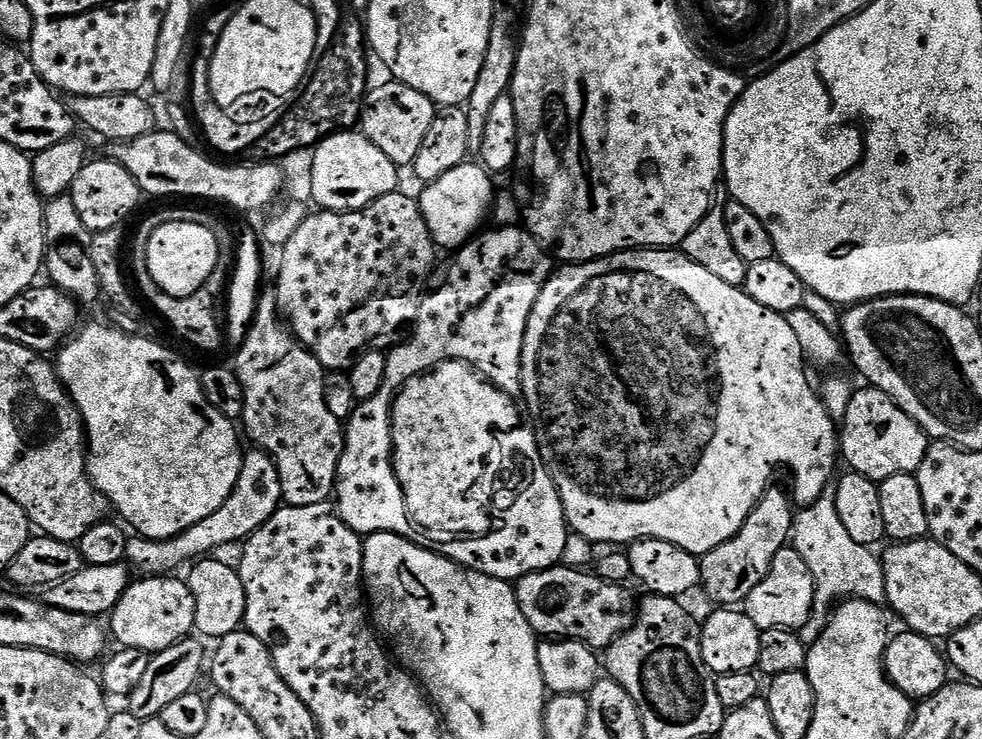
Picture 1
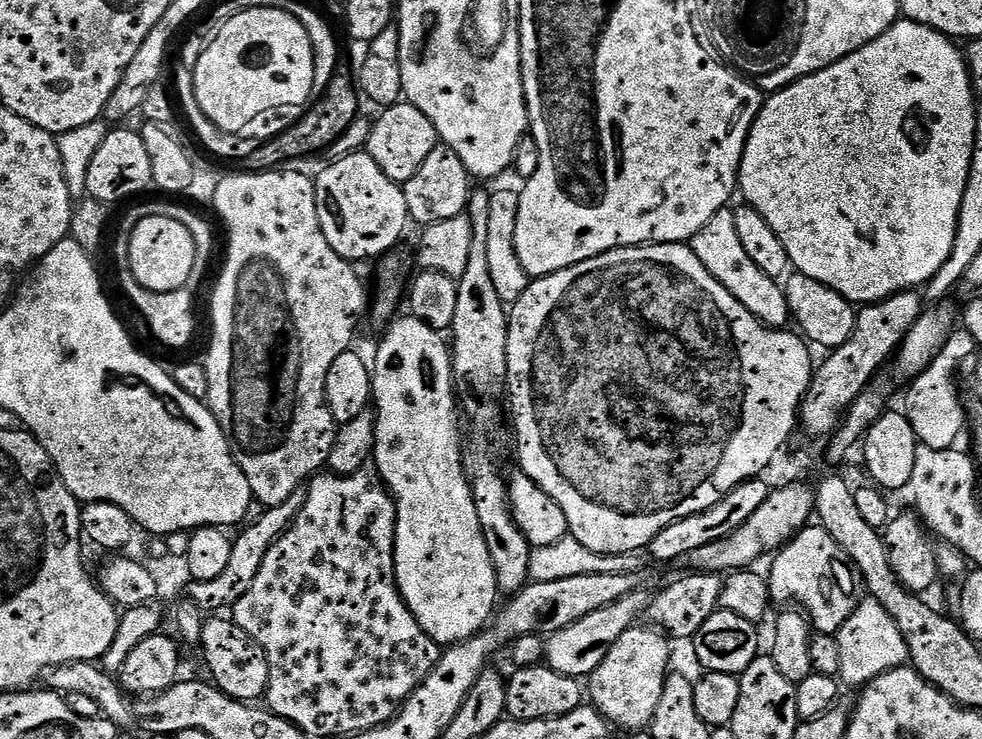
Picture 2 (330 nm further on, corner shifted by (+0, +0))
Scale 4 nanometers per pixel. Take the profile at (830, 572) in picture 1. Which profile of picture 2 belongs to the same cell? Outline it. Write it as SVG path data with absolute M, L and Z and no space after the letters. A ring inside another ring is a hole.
M861 599L835 637L842 658L838 677L841 685L849 684L850 687L860 690L882 674L905 667L909 663L908 647L902 638L902 630L898 630L894 618L886 614L886 610L877 600Z

